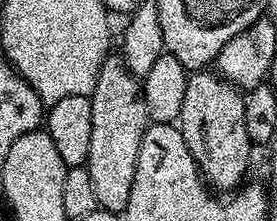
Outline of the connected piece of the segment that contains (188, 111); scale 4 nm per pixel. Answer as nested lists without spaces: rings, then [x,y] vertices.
[[[195,71],[188,76],[185,100],[181,102],[177,127],[183,132],[185,143],[189,143],[189,151],[199,165],[204,182],[220,194],[238,190],[251,165],[253,146],[249,131],[245,131],[243,98],[244,94],[223,80],[218,72]]]

